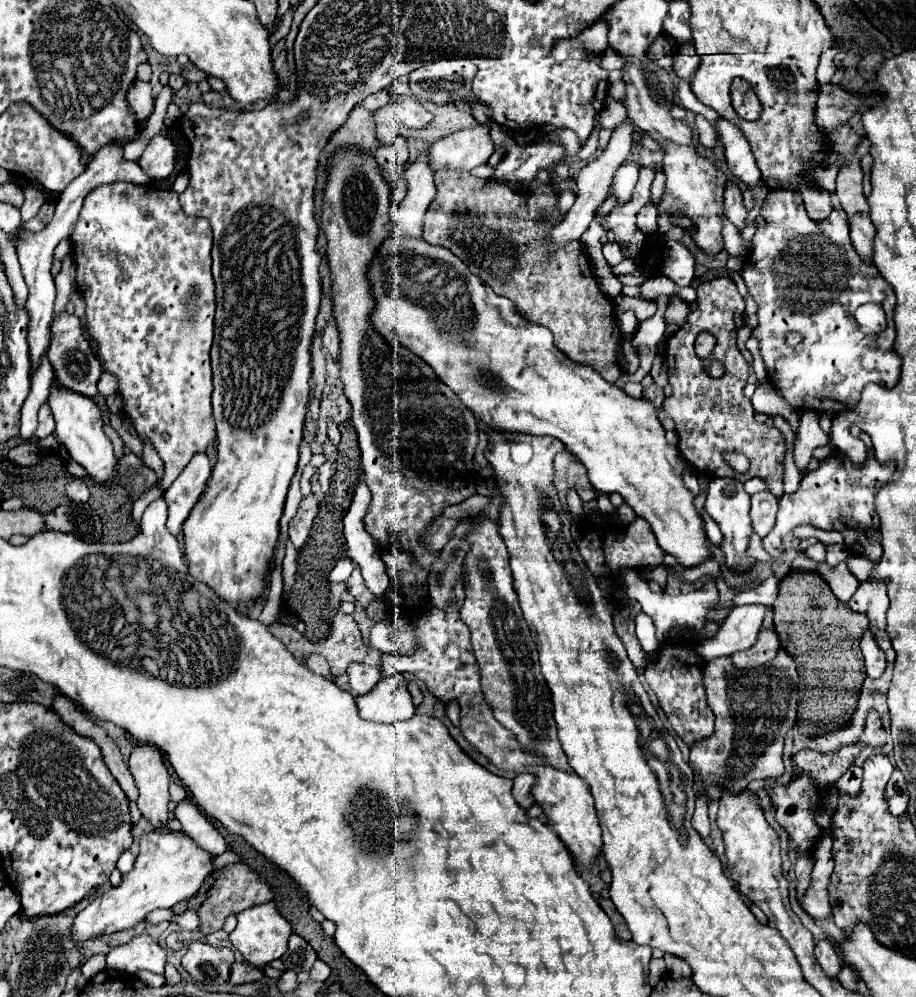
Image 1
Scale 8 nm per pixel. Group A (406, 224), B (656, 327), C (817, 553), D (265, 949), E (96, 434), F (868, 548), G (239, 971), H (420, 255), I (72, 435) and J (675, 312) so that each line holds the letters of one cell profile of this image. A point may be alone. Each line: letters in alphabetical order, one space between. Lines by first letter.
A
B
C
D
E I
F
G
H
J

